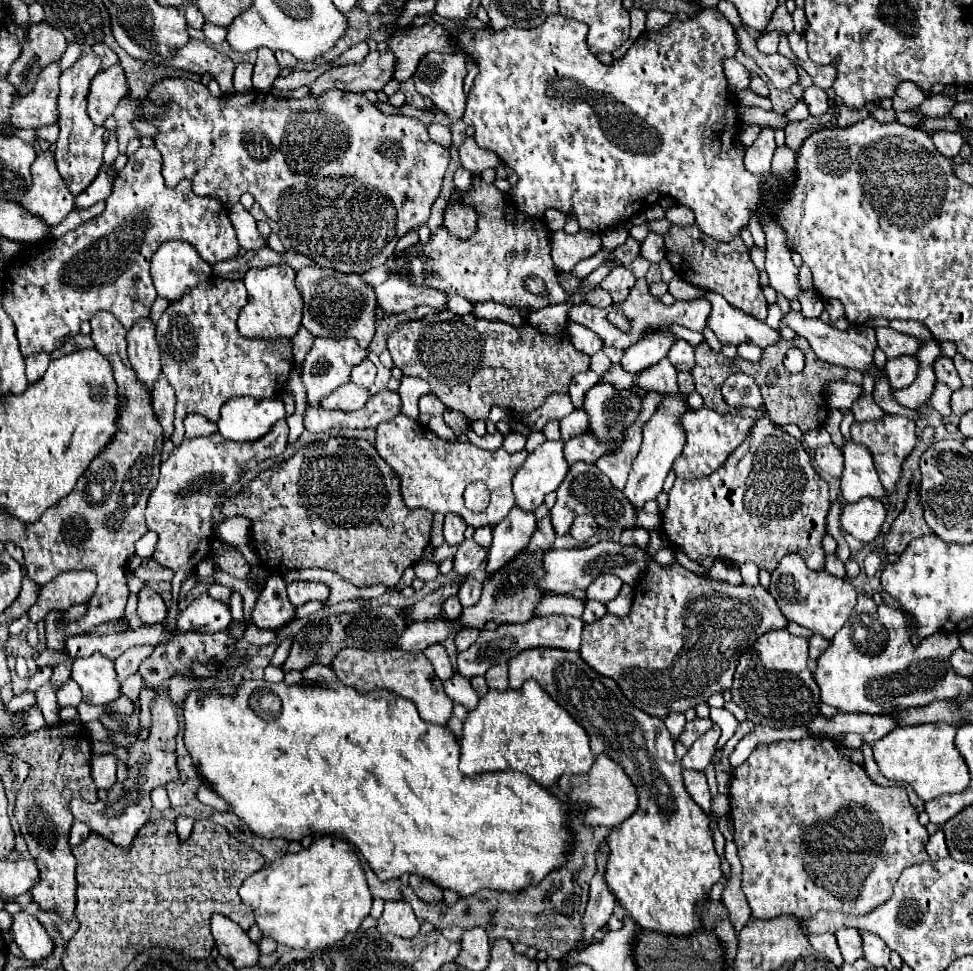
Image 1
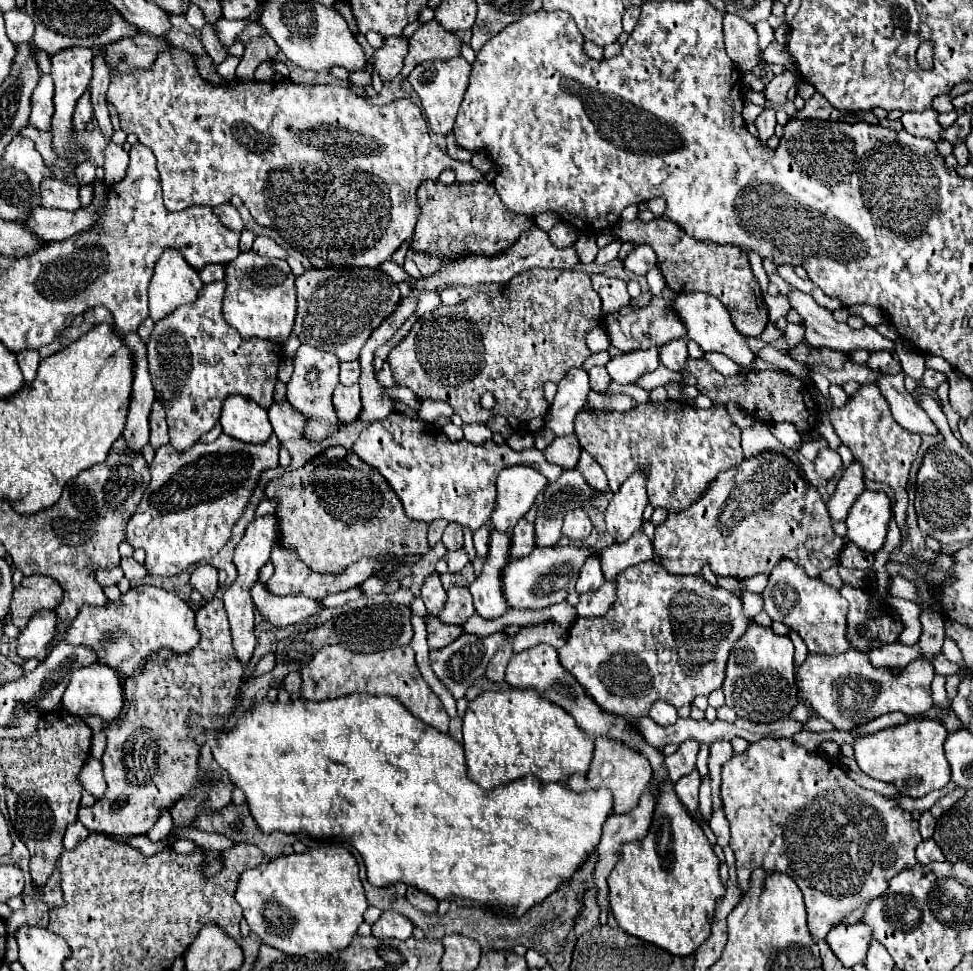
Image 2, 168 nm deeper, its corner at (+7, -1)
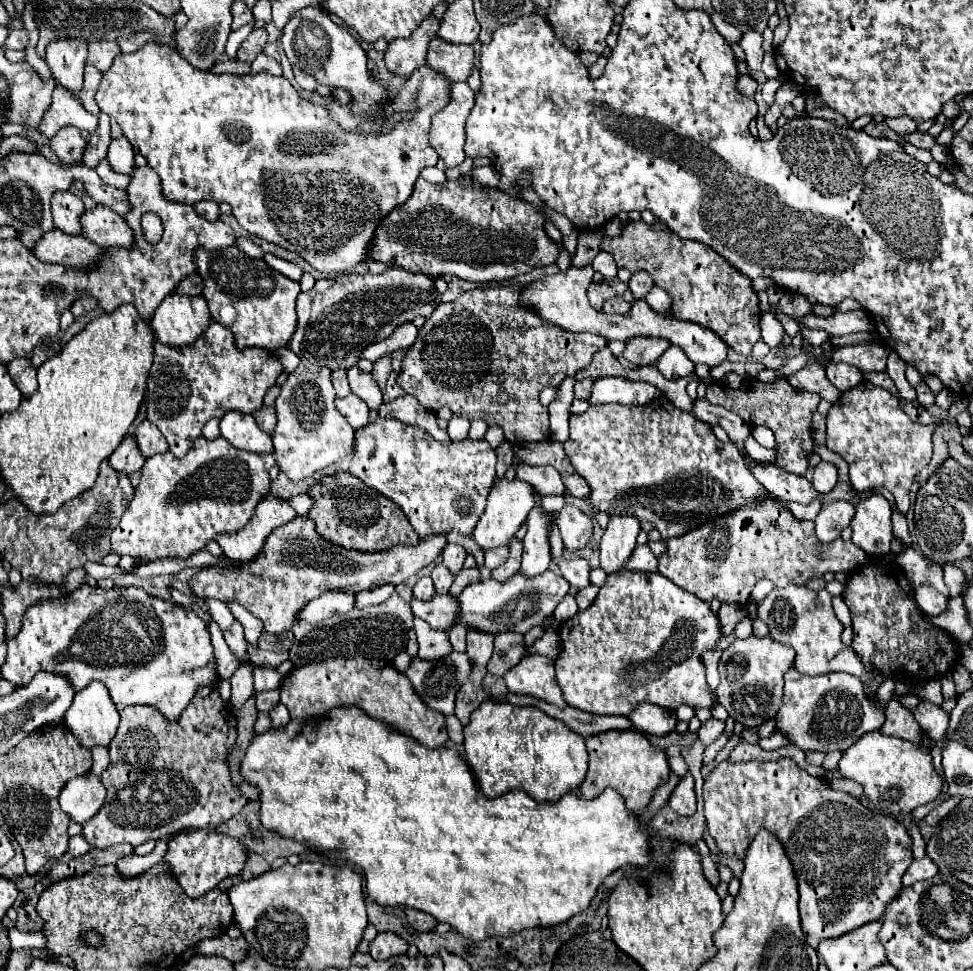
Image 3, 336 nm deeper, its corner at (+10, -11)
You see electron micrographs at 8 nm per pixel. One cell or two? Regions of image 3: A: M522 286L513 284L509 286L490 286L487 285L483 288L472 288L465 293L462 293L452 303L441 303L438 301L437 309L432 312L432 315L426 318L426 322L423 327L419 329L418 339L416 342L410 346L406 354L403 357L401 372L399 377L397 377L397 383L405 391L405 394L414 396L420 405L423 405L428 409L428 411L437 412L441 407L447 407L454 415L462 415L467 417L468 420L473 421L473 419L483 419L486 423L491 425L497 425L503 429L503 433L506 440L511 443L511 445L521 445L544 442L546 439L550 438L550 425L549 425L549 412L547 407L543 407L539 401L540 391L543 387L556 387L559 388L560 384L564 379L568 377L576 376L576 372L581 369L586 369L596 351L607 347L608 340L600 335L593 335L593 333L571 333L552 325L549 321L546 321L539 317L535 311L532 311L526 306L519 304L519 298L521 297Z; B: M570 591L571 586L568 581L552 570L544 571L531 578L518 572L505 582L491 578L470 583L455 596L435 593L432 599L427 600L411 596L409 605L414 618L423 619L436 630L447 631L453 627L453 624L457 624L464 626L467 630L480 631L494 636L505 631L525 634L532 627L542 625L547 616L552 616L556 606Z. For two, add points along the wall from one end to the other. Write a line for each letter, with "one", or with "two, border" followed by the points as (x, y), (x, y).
A: one
B: two, border (453, 596), (458, 607), (458, 611), (454, 616), (455, 623)

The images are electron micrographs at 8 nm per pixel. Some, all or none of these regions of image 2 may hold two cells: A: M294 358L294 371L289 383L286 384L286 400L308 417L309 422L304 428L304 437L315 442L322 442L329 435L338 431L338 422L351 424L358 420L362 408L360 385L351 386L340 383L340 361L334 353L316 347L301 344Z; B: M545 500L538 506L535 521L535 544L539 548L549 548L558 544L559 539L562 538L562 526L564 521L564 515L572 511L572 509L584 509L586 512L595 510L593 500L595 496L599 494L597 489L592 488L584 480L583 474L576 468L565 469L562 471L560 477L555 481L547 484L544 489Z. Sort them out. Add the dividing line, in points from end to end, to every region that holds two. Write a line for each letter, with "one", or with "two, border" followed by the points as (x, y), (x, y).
A: two, border (339, 383), (334, 387), (331, 396), (334, 413), (339, 421)
B: one

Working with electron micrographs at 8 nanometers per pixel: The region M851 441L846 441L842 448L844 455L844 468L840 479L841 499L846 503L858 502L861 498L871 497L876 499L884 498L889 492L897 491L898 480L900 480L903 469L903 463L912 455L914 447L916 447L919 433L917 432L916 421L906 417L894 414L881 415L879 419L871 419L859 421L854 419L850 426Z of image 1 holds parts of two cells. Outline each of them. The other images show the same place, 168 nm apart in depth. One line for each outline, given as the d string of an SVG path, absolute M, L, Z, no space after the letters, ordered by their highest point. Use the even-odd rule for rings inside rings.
M884 414L879 419L866 421L854 419L849 430L852 436L851 441L862 444L862 446L866 446L870 450L882 487L890 494L896 492L903 463L912 455L917 440L920 439L916 421L894 414Z
M846 441L842 453L845 462L839 478L841 499L854 503L864 497L884 498L887 492L882 487L870 450L862 444Z

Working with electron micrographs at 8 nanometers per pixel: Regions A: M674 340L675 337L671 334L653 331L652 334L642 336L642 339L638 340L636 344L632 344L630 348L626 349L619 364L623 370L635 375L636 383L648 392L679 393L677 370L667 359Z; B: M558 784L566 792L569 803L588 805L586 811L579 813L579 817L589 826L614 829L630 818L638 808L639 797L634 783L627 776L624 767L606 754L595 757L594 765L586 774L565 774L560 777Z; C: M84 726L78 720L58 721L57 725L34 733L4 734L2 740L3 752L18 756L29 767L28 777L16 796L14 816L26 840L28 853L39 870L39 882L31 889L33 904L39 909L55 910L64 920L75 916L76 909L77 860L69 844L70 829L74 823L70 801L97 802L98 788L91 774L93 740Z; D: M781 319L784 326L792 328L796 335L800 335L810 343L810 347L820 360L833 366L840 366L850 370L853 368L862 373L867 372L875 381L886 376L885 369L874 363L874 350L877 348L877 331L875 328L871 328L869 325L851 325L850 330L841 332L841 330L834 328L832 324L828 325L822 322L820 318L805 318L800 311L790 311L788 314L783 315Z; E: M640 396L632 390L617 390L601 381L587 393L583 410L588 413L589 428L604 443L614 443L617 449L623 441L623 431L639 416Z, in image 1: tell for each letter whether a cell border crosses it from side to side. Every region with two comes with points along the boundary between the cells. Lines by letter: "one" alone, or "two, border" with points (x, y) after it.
A: two, border (666, 357), (650, 365), (635, 375)
B: one
C: one
D: one
E: one

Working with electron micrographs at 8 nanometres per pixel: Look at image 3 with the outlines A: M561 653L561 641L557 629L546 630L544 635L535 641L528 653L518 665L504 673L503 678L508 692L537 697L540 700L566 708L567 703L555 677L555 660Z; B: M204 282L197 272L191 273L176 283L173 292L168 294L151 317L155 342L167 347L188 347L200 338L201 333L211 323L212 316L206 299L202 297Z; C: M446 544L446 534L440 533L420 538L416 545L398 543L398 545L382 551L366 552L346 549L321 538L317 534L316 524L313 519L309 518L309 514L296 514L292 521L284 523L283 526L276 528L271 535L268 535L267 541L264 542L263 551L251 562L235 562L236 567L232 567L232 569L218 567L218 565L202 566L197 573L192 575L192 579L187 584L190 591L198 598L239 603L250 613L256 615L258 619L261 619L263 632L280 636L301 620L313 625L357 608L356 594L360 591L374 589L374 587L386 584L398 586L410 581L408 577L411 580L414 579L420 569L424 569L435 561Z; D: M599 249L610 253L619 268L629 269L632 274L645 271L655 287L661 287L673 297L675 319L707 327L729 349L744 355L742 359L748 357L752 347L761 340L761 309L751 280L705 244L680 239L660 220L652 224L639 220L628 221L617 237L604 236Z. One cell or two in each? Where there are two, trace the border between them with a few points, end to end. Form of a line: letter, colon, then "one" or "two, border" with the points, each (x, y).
A: two, border (528, 653), (544, 654), (554, 660)
B: two, border (172, 292), (178, 292), (182, 295), (200, 294)
C: two, border (355, 594), (343, 590), (324, 591), (310, 600), (299, 611), (298, 618), (300, 620)
D: one

